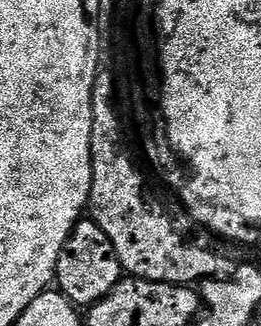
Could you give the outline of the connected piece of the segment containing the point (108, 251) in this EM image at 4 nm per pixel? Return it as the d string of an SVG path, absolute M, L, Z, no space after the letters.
M83 219L68 235L60 251L58 266L54 272L57 288L76 307L89 307L103 301L124 280L124 270L112 247L112 239L100 231L98 221Z

